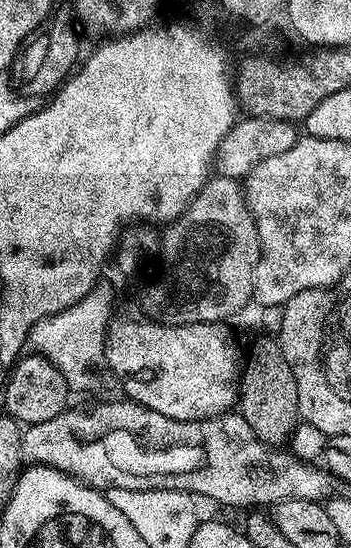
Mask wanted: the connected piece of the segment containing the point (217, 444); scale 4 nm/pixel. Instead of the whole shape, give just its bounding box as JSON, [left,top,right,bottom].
[21,399,335,511]

